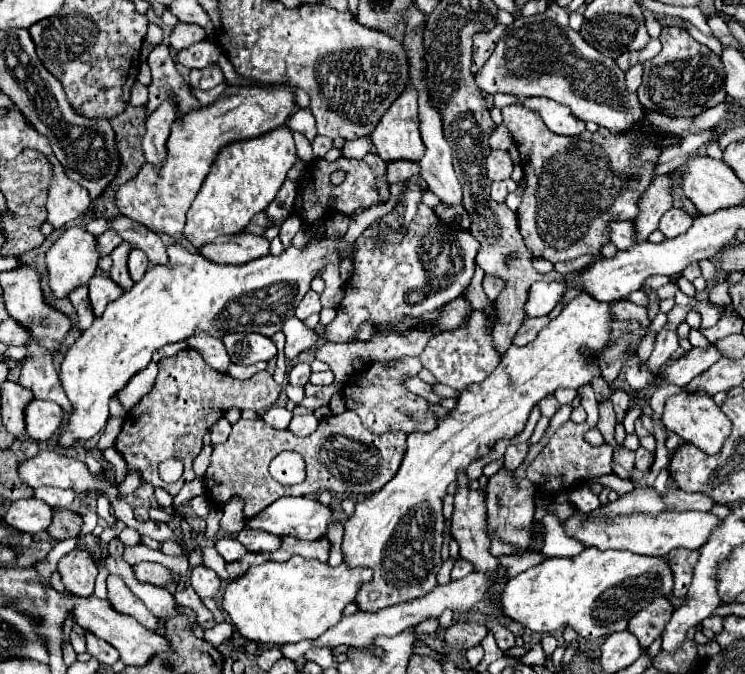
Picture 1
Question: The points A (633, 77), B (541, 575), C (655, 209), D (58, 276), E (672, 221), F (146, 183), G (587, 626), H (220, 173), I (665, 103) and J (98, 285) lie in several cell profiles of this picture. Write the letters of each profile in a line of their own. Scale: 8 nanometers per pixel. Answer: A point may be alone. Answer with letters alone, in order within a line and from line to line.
A
B G
C
D
E
F
H
I
J

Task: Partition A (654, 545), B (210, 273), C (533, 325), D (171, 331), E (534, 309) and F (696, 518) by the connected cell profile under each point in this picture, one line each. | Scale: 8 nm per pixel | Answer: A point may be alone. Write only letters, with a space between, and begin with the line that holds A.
A F
B D
C
E

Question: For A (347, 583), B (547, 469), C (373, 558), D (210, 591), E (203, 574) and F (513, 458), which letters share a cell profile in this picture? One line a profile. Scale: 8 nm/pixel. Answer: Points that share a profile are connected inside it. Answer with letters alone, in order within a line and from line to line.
A
B
C
D E
F

